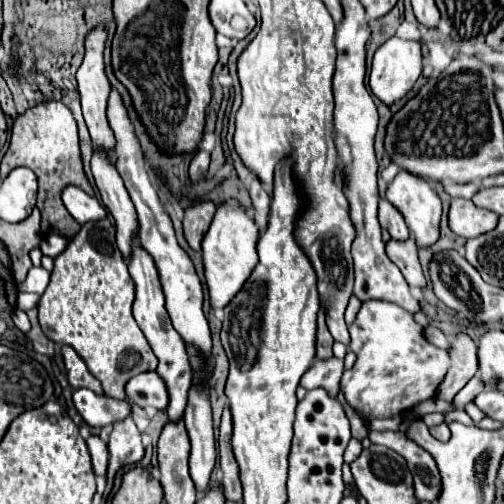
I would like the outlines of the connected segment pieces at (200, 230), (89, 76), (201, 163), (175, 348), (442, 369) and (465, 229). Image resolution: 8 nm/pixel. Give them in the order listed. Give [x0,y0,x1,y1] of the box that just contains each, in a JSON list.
[[183,202,217,252],[77,28,117,162],[189,150,209,184],[127,246,191,420],[341,300,449,422],[449,198,499,238]]

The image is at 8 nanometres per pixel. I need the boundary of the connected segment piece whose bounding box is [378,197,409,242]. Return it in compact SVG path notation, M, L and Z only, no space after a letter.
M381 197L378 207L378 220L381 222L381 228L387 230L393 240L399 240L399 242L409 240L409 228L403 216L399 214L399 210L395 210L393 204L389 204L385 198Z

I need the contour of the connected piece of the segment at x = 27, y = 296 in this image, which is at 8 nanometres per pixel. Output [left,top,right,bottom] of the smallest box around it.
[17,293,40,311]

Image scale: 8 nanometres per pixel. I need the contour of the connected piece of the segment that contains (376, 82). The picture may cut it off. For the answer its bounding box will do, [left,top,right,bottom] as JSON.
[369,36,423,104]

